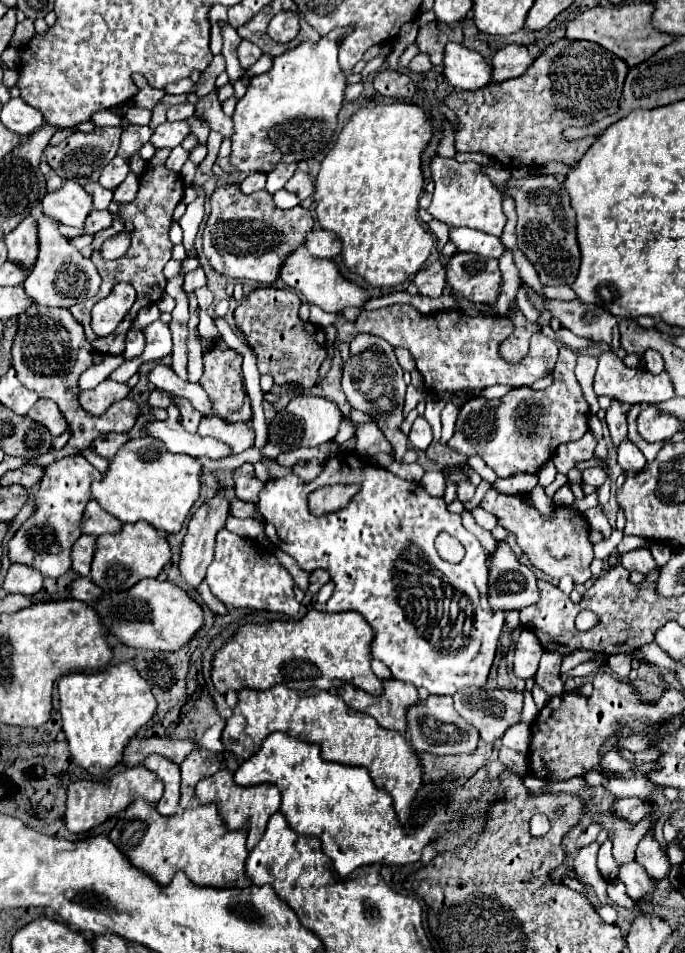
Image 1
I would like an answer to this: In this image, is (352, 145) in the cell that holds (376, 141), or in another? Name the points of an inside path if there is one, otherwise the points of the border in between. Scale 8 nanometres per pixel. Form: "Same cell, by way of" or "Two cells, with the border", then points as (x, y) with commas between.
Same cell, by way of (362, 136)

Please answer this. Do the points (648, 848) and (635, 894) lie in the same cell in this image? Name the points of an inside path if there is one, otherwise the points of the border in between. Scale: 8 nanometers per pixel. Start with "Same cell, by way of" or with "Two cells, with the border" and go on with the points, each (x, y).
Two cells, with the border (635, 861), (638, 862), (638, 864), (640, 864), (642, 868), (644, 868), (646, 874), (650, 876), (650, 878), (653, 878), (656, 881)

